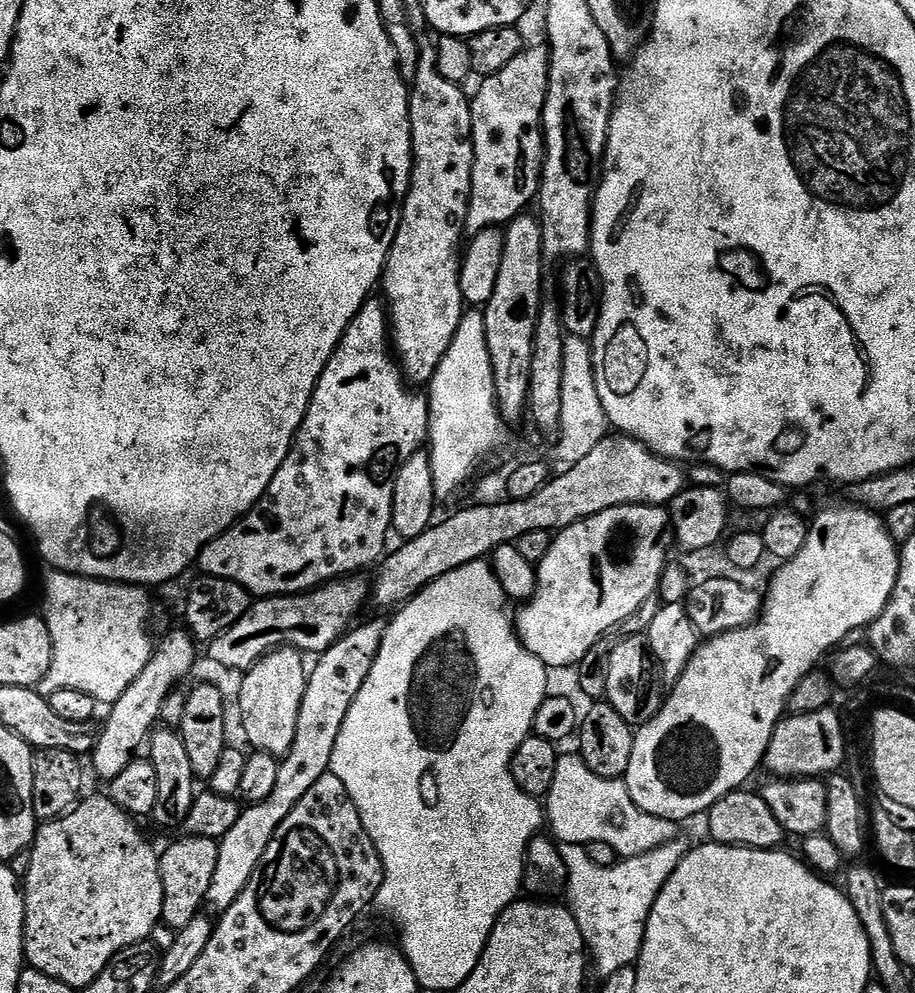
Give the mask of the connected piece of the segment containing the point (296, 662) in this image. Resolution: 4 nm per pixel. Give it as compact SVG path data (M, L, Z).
M274 648L239 677L240 724L255 751L282 758L294 743L298 710L302 710L302 694L308 681L304 660L305 657L295 648Z

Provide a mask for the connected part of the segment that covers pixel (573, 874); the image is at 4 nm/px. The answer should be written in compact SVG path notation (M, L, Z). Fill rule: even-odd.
M677 838L658 846L658 850L625 856L614 864L596 864L588 857L588 849L583 844L560 844L559 850L568 875L566 907L574 914L578 930L582 930L586 952L591 967L592 964L596 967L597 977L633 967L640 959L650 910L664 889L664 883L688 855L690 844Z

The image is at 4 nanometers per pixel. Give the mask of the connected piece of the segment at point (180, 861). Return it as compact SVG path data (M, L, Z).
M184 836L159 853L160 877L162 878L161 921L175 930L186 926L190 918L201 913L205 907L210 882L214 882L214 870L218 870L220 845L210 838Z

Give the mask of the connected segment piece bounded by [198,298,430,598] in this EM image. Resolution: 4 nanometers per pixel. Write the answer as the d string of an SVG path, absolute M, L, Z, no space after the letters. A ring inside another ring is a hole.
M369 298L354 314L354 318L344 331L344 337L338 342L330 362L322 370L316 383L314 394L310 398L310 406L304 415L302 426L292 439L292 449L287 458L278 466L274 478L270 482L267 492L254 507L244 516L241 516L232 527L226 529L221 536L214 538L200 551L198 568L205 576L226 578L238 582L252 593L253 597L265 596L298 596L301 592L309 592L320 584L327 584L330 580L339 580L346 576L363 573L363 568L379 565L386 549L389 547L388 536L392 532L392 499L394 498L394 482L396 469L401 468L414 453L421 451L428 442L428 398L423 391L410 386L406 379L390 343L390 321L385 305L379 299Z

